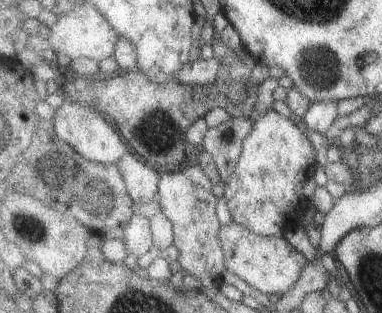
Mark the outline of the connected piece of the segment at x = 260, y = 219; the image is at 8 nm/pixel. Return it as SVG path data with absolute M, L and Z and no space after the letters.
M273 108L262 117L255 117L254 129L244 141L238 167L224 184L224 196L233 221L260 235L284 238L290 221L298 221L304 181L310 176L306 171L314 167L316 151L306 133Z

